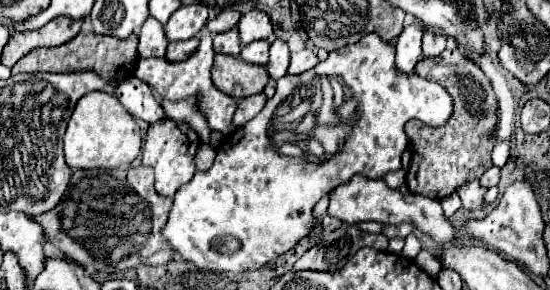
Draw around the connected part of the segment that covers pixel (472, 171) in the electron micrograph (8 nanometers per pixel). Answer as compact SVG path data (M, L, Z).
M444 50L438 58L424 58L416 64L416 74L428 80L444 84L444 88L454 98L454 114L442 128L432 128L424 132L424 124L410 120L406 124L406 136L412 142L412 162L406 174L406 186L412 194L442 200L454 194L462 184L478 180L490 166L490 154L494 140L490 132L496 126L496 94L484 72L462 56L458 50Z

